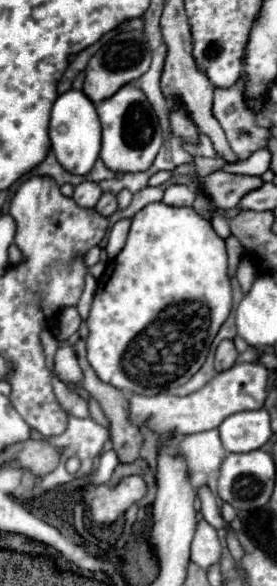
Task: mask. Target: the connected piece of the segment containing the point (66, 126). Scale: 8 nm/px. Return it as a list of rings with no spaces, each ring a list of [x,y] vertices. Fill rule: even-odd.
[[[67,90],[55,100],[51,112],[49,136],[51,136],[51,148],[57,156],[57,162],[67,172],[85,176],[93,168],[101,150],[101,122],[97,118],[97,110],[93,102],[89,102],[89,98],[85,98],[81,90]]]

